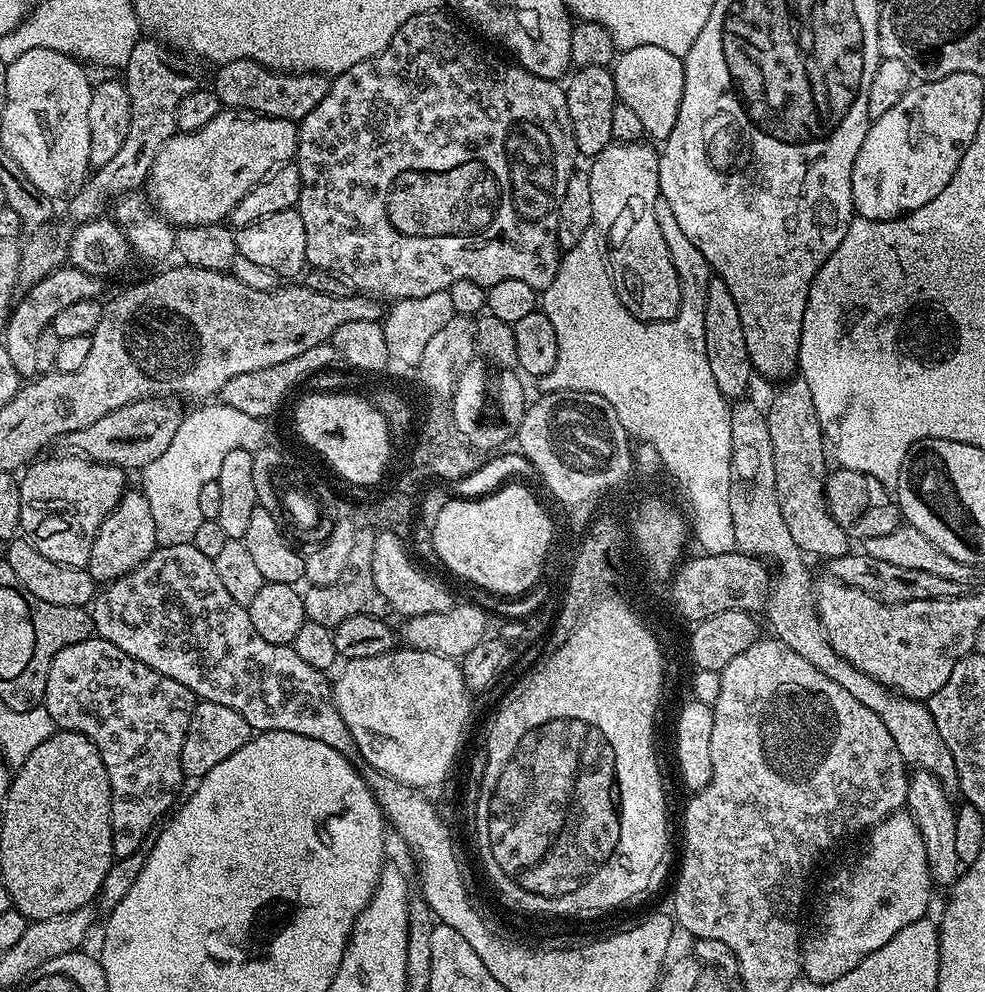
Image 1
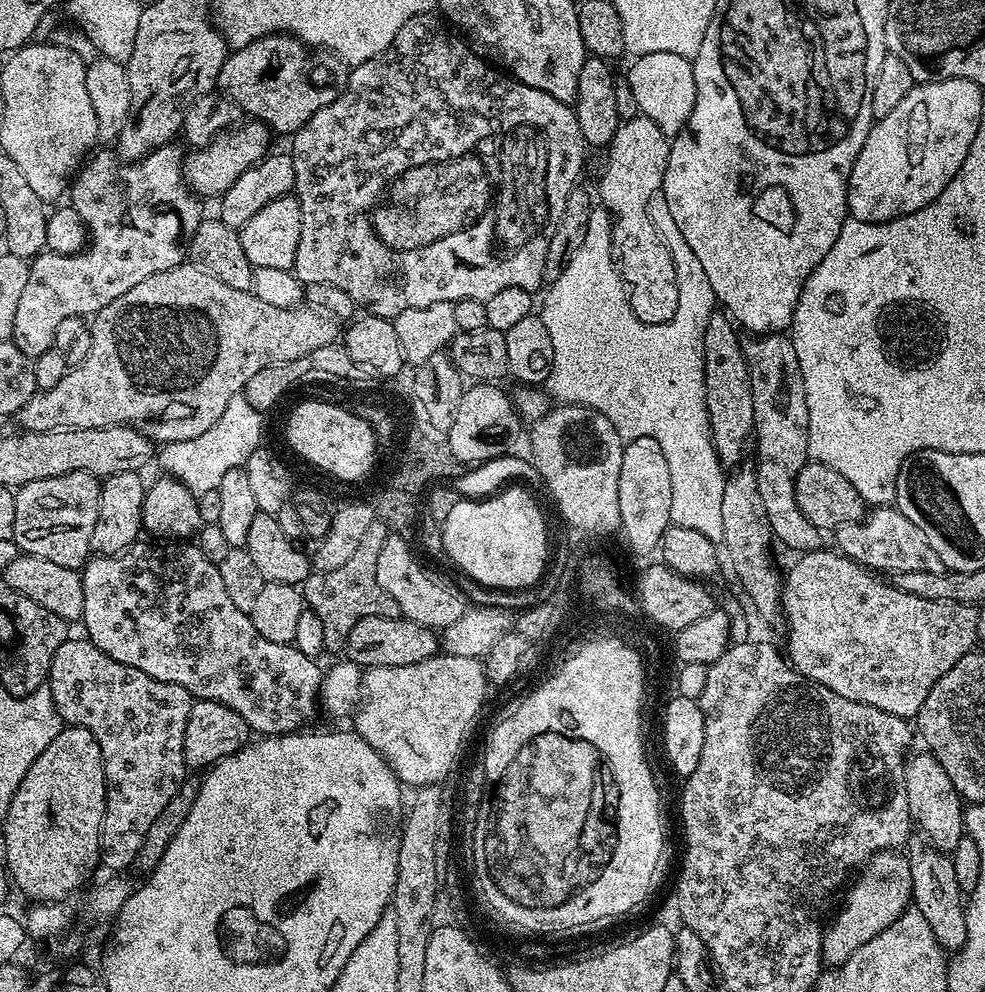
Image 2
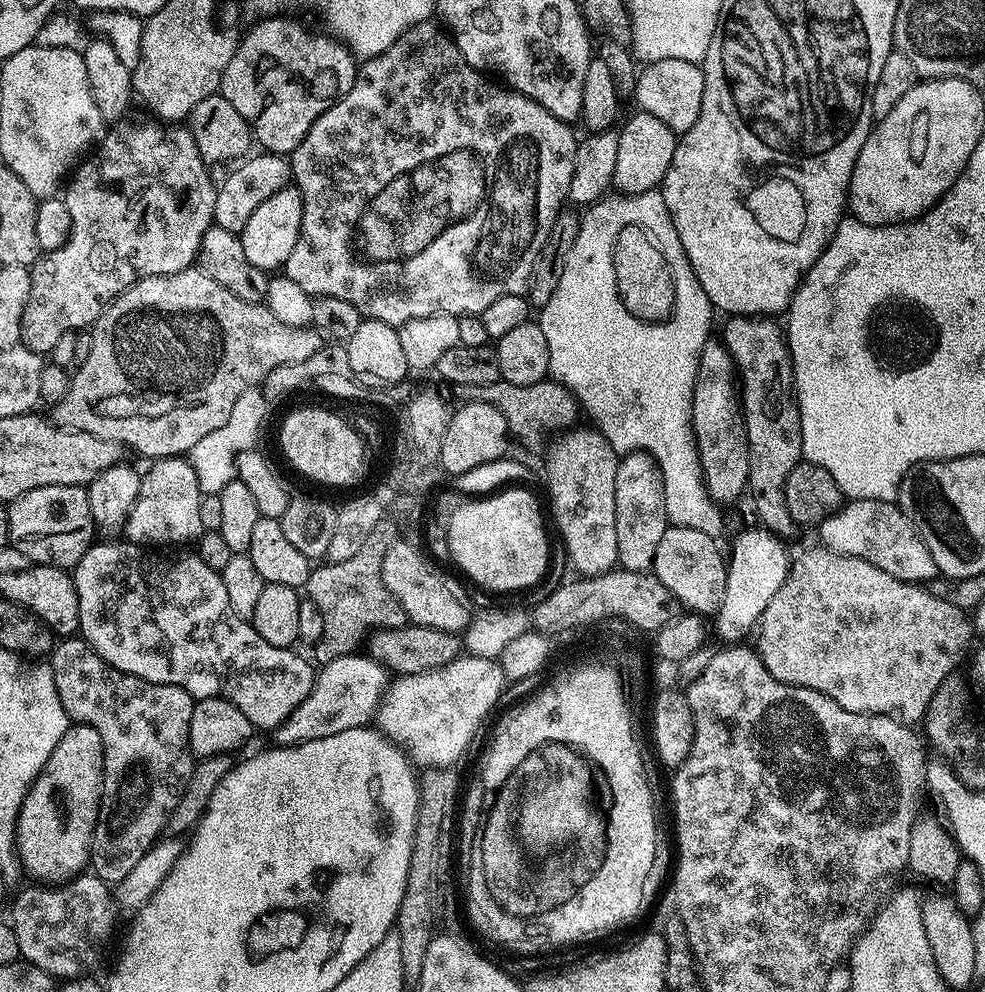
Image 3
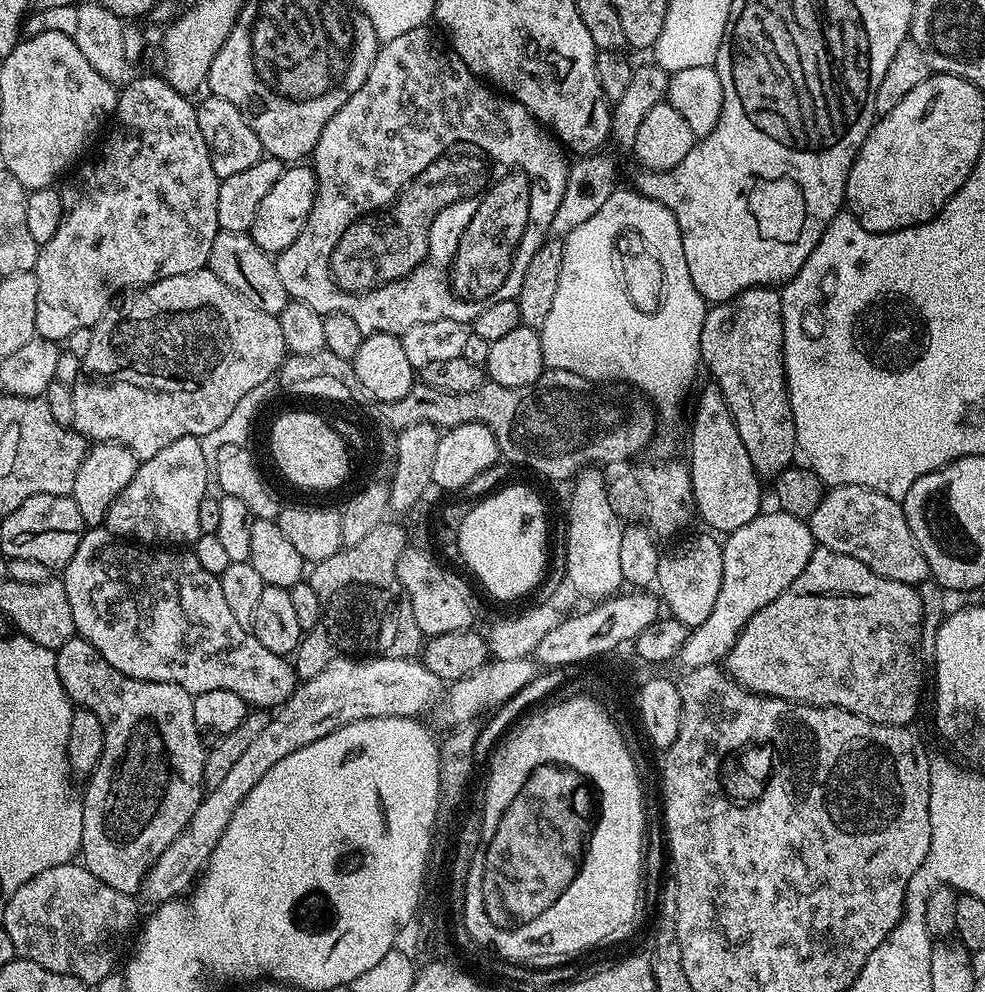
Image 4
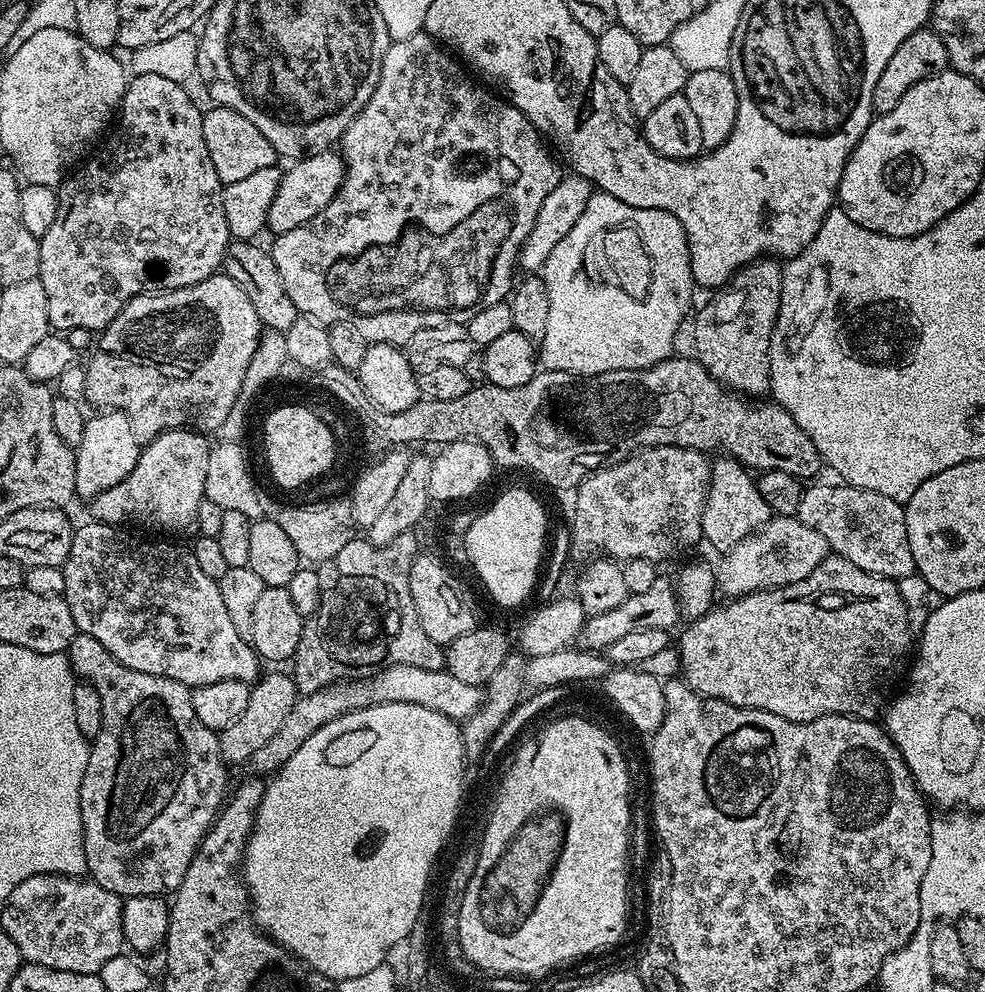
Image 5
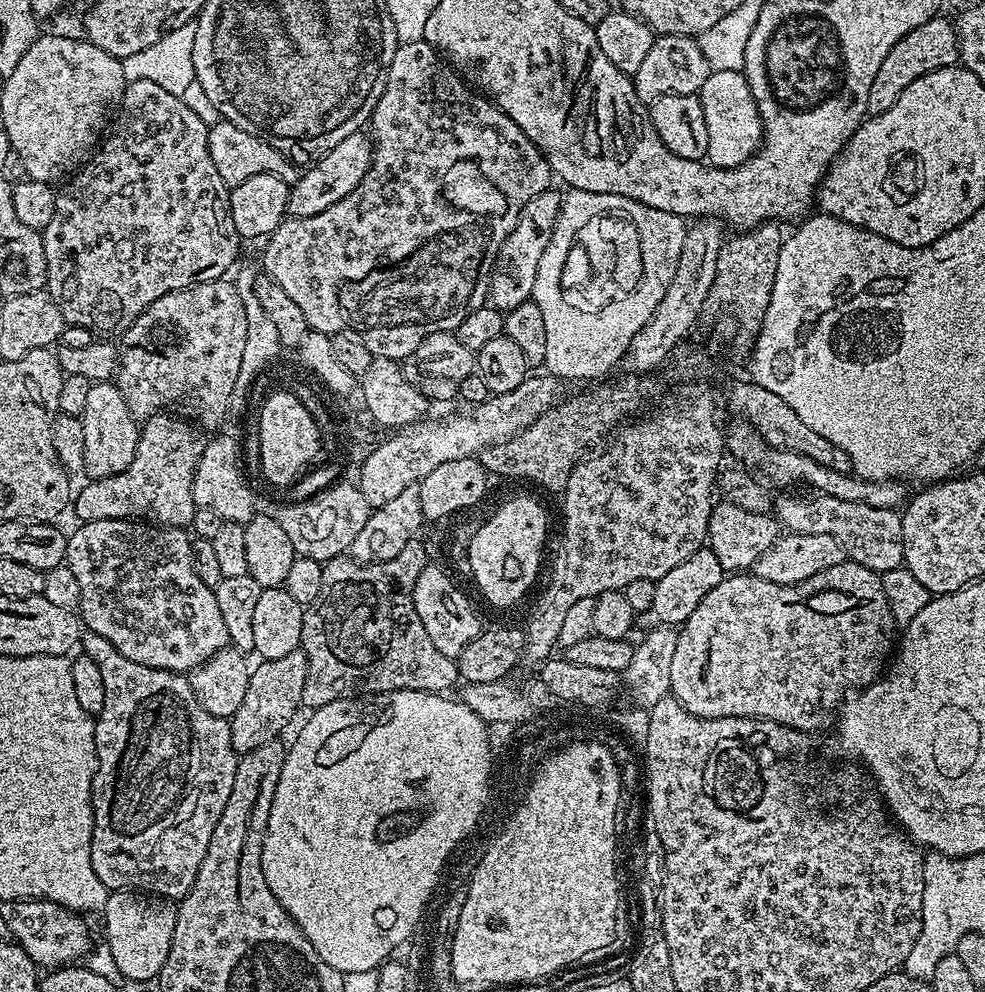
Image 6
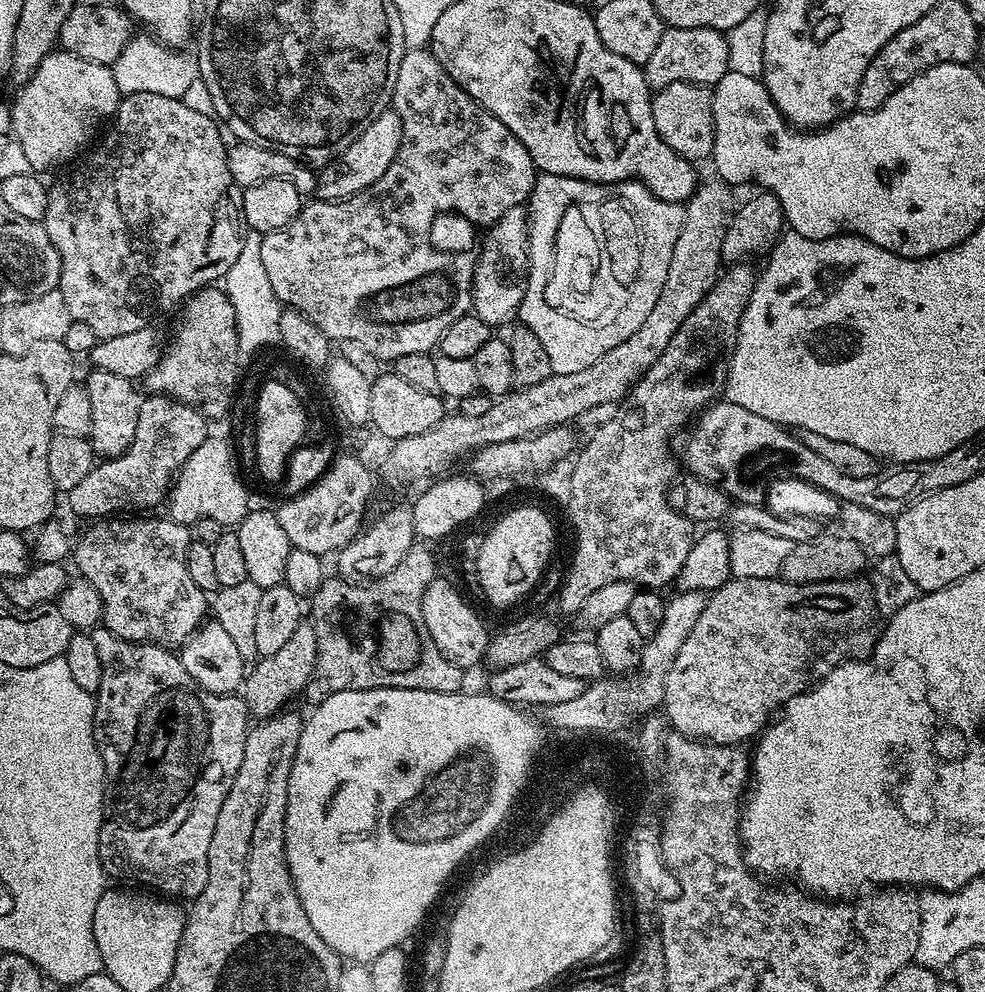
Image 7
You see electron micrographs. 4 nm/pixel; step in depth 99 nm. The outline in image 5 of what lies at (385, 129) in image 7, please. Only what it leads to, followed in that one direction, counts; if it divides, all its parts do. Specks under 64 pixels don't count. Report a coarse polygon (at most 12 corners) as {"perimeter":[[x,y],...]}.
{"perimeter":[[336,150],[283,169],[267,231],[276,236],[326,210],[344,181]]}

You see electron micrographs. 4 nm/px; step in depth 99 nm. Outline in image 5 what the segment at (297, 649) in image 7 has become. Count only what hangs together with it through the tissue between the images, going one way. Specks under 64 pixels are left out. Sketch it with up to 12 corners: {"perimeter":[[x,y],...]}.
{"perimeter":[[265,671],[218,734],[229,766],[247,765],[294,710],[287,671]]}

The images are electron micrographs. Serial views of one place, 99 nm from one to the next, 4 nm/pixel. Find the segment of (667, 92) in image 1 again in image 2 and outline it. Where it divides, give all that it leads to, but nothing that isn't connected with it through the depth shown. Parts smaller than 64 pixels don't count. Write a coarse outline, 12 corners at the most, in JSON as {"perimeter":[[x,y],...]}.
{"perimeter":[[646,54],[626,79],[640,115],[669,138],[686,126],[691,59]]}

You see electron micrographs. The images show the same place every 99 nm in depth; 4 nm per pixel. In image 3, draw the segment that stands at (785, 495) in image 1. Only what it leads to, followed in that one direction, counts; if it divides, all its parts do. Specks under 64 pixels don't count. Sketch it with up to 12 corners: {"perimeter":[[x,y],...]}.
{"perimeter":[[728,316],[748,486],[761,525],[798,525],[784,483],[801,463],[800,407],[786,332]]}

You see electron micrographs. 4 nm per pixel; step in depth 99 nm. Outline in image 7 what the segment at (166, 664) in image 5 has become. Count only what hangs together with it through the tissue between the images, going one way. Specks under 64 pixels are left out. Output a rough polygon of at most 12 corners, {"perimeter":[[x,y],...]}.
{"perimeter":[[104,518],[74,544],[123,640],[183,646],[210,612],[189,525]]}

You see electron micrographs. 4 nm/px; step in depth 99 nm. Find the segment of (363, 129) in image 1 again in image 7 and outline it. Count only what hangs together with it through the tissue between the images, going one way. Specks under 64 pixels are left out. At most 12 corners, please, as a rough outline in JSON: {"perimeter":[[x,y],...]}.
{"perimeter":[[427,47],[390,170],[263,233],[281,305],[381,362],[472,312],[526,146]]}

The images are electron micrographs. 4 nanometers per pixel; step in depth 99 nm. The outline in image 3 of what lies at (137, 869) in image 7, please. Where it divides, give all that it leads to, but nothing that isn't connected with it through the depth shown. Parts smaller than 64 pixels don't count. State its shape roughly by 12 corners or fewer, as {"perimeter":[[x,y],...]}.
{"perimeter":[[51,649],[69,721],[102,734],[90,868],[109,886],[190,782],[194,697]]}

